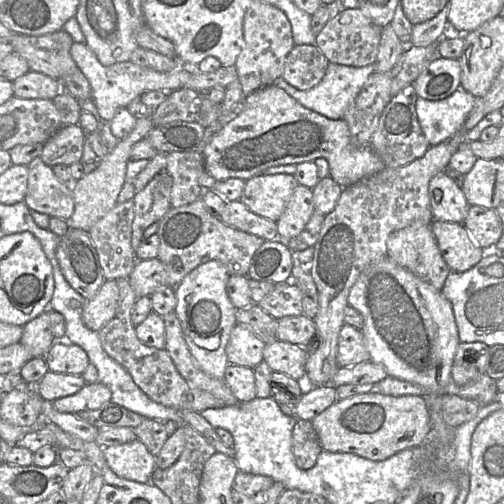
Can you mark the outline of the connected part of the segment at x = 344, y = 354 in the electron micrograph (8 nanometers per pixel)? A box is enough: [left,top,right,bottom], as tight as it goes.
[337,324,370,367]

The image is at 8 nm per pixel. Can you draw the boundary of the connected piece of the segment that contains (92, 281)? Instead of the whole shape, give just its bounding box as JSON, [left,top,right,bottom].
[56,228,105,300]

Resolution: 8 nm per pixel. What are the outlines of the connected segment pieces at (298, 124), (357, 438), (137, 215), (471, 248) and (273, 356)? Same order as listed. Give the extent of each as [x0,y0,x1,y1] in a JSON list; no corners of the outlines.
[[201,84,386,188],[311,393,430,461],[132,171,173,252],[431,220,483,272],[263,340,307,381]]

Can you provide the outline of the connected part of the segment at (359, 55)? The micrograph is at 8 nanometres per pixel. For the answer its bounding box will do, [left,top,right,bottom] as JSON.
[315,8,381,67]

